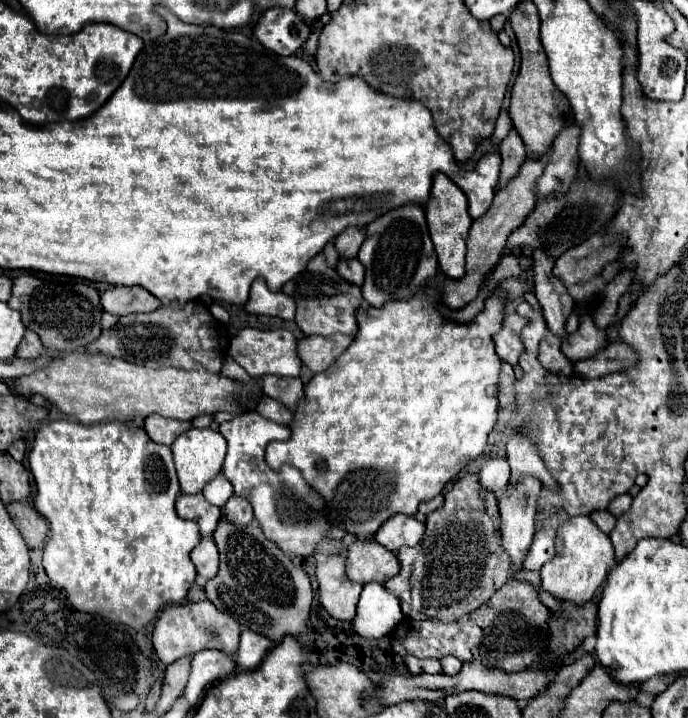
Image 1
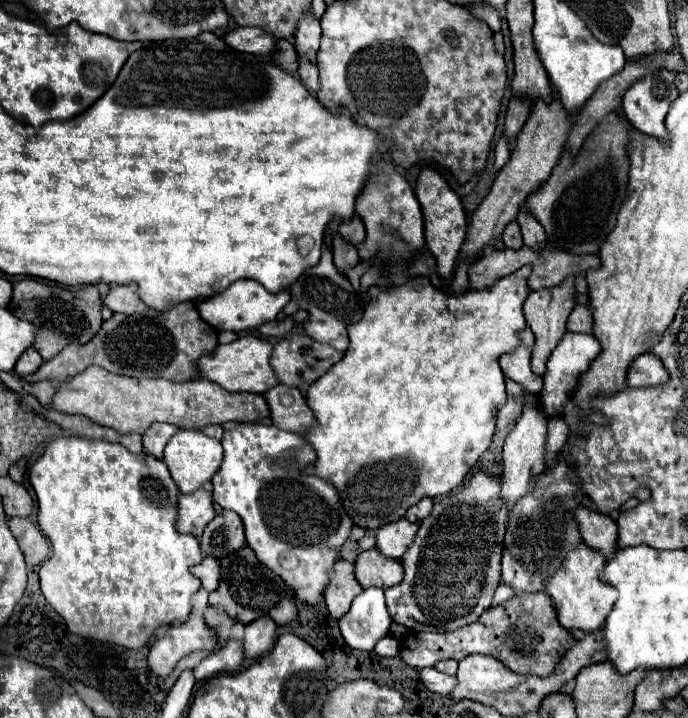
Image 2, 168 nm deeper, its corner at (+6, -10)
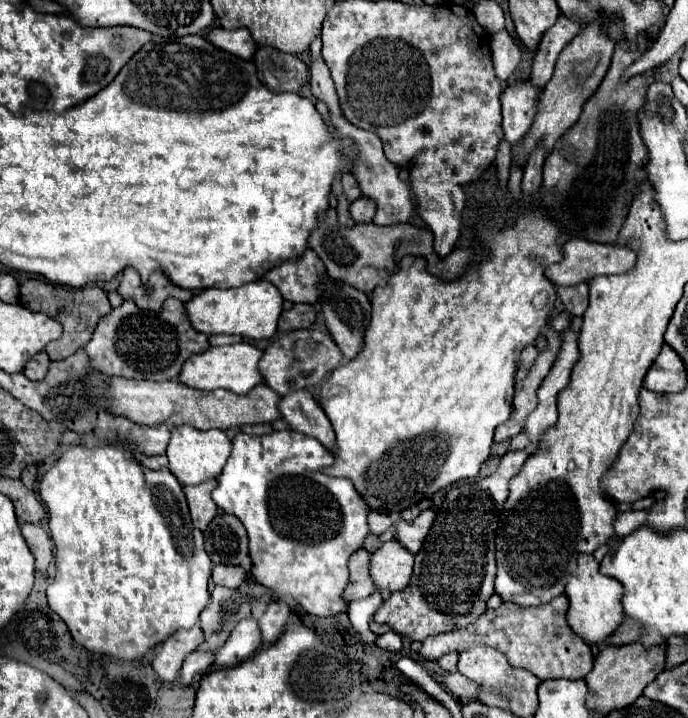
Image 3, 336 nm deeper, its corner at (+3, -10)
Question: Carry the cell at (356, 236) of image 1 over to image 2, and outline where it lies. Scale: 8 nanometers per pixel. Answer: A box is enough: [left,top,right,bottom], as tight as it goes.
[338,216,366,246]

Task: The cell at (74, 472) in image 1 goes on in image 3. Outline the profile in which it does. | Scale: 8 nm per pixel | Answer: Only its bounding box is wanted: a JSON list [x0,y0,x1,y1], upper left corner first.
[39,446,211,660]

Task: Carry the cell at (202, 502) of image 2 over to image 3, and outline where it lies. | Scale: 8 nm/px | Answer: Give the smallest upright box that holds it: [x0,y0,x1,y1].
[183,478,217,530]

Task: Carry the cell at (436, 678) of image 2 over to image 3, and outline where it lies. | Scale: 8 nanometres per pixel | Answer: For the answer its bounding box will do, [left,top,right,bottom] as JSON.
[445,672,479,700]

